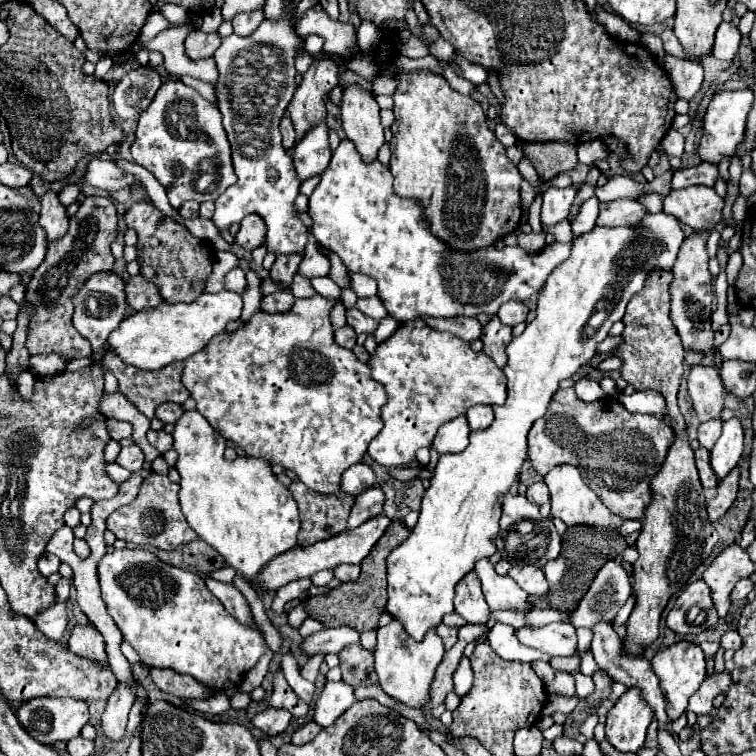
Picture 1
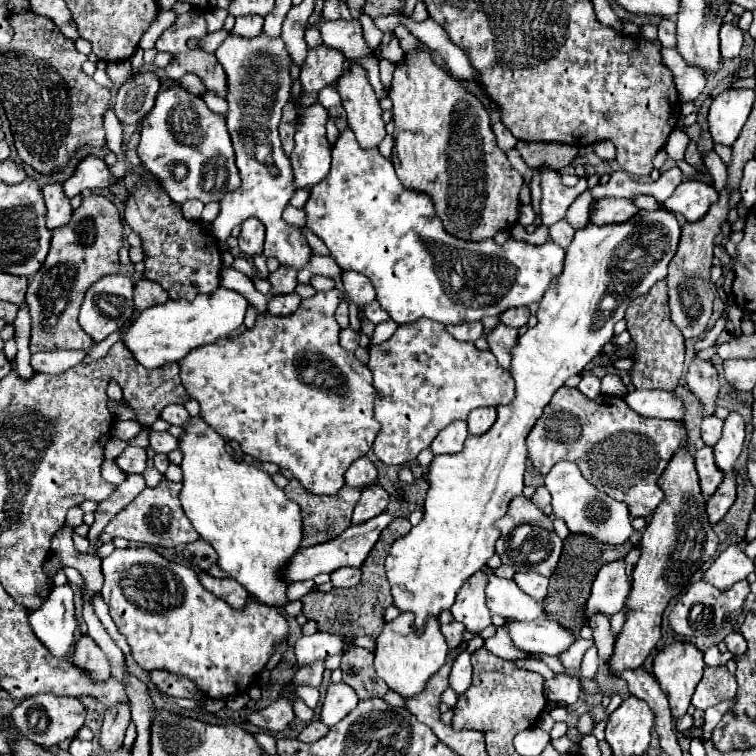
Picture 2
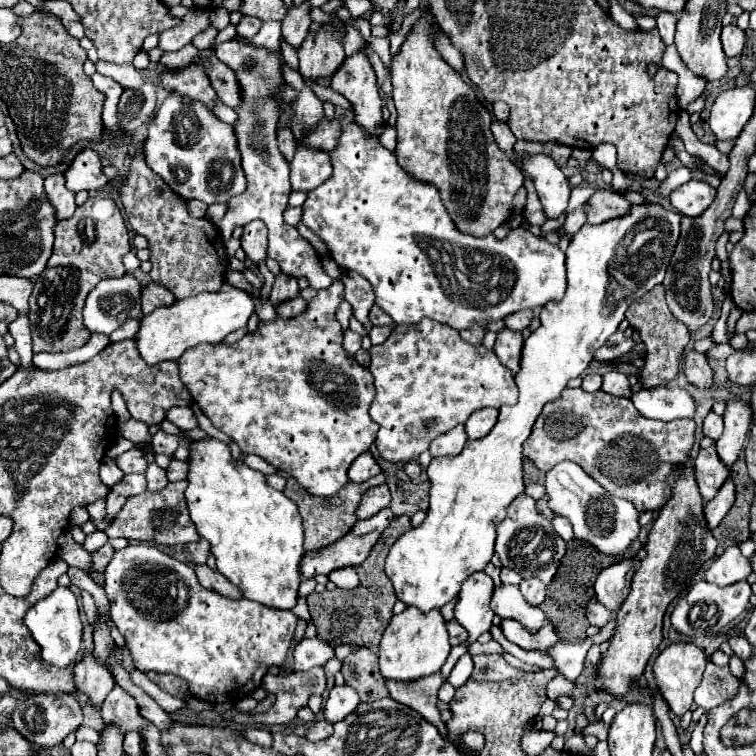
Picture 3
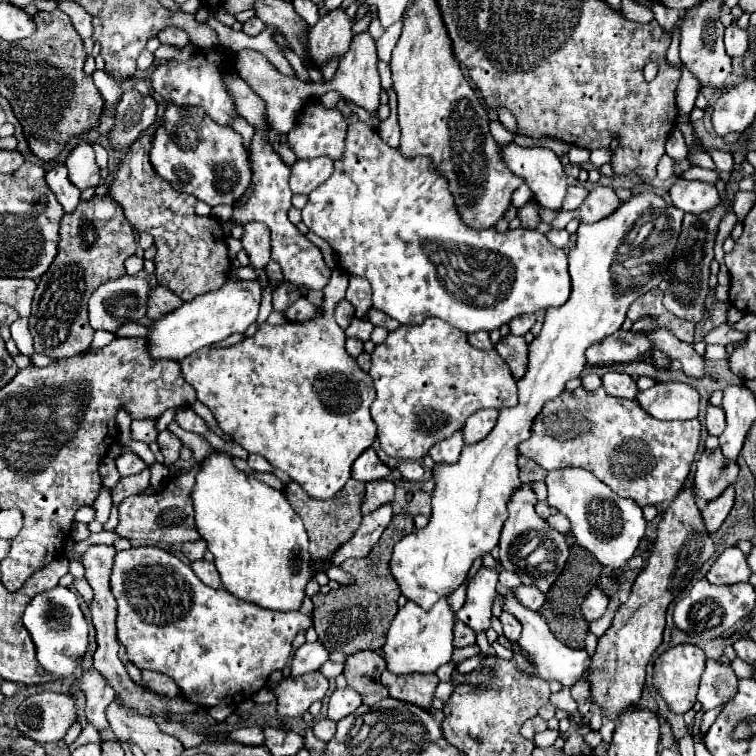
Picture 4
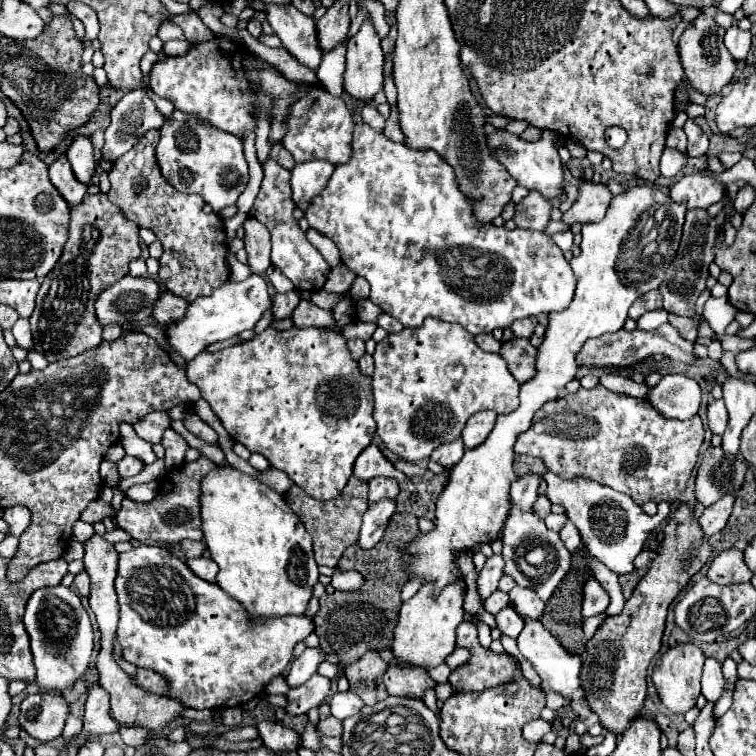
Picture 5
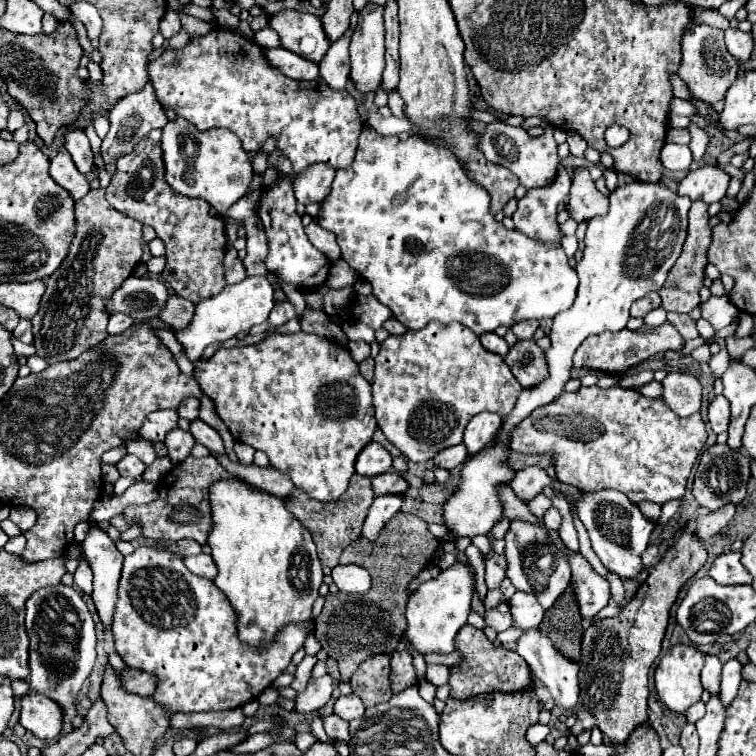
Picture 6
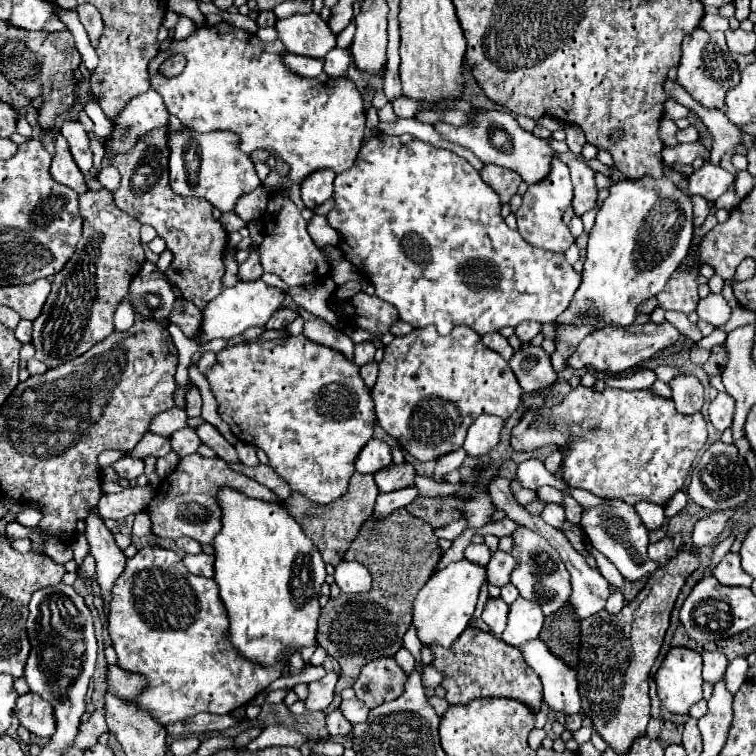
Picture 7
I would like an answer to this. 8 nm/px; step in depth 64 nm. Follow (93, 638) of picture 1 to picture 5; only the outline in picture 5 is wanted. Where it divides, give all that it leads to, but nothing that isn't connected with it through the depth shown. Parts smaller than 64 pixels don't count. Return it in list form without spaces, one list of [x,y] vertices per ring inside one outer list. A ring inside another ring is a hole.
[[[94,684],[92,688],[88,688],[84,728],[82,728],[82,732],[78,736],[74,736],[72,740],[66,740],[64,752],[68,752],[68,748],[72,744],[76,748],[82,748],[92,736],[102,736],[102,734],[116,732],[118,724],[112,722],[112,718],[108,716],[108,708],[110,708],[110,700],[108,700],[104,688],[100,688],[100,684]]]

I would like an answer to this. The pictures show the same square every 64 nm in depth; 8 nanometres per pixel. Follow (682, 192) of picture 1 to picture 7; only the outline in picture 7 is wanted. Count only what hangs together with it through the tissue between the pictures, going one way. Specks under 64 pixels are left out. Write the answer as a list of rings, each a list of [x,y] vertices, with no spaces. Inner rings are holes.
[[[708,162],[700,170],[692,172],[688,190],[690,190],[690,194],[700,194],[706,200],[714,202],[732,186],[732,182],[734,182],[734,176],[728,170]]]

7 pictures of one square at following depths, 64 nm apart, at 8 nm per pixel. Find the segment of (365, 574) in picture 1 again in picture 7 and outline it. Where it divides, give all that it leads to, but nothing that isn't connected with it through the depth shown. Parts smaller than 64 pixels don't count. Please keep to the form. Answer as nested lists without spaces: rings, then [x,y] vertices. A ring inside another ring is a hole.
[[[398,508],[380,522],[374,518],[364,522],[344,560],[362,562],[372,574],[372,588],[366,594],[330,598],[318,620],[318,644],[340,664],[336,694],[356,682],[364,664],[380,658],[384,652],[394,656],[402,648],[402,636],[412,624],[414,598],[436,570],[440,558],[442,550],[432,526],[414,518],[406,508]]]

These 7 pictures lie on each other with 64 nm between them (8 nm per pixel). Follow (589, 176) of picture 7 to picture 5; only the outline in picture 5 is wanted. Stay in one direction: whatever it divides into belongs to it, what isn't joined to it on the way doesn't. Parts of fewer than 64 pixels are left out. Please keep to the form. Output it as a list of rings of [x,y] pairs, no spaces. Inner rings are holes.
[[[580,178],[580,186],[578,186],[578,198],[572,204],[572,208],[568,212],[564,212],[564,222],[574,224],[586,224],[586,222],[596,222],[602,220],[608,206],[610,206],[612,194],[604,184],[594,184],[590,180]]]

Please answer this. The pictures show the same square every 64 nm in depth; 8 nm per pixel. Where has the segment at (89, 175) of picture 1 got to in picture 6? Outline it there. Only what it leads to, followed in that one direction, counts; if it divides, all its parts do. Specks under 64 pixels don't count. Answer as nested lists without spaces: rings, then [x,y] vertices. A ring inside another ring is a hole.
[[[68,126],[64,132],[64,146],[70,152],[76,168],[82,174],[88,174],[94,168],[94,152],[90,148],[90,142],[88,142],[84,130]]]

